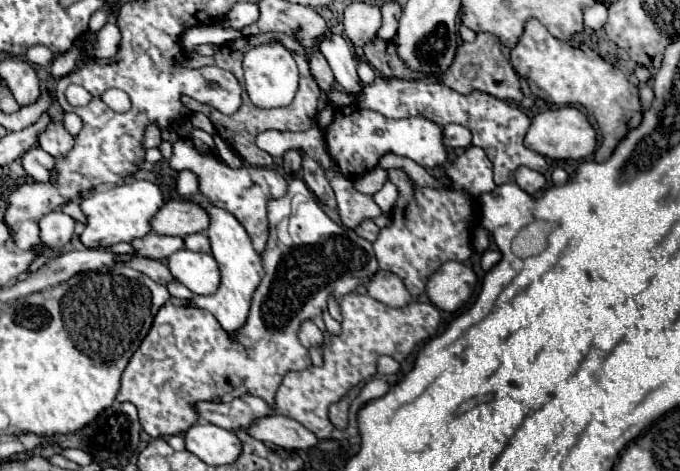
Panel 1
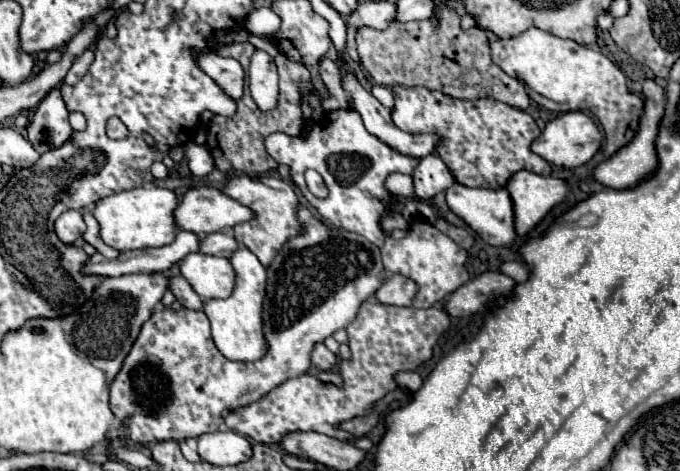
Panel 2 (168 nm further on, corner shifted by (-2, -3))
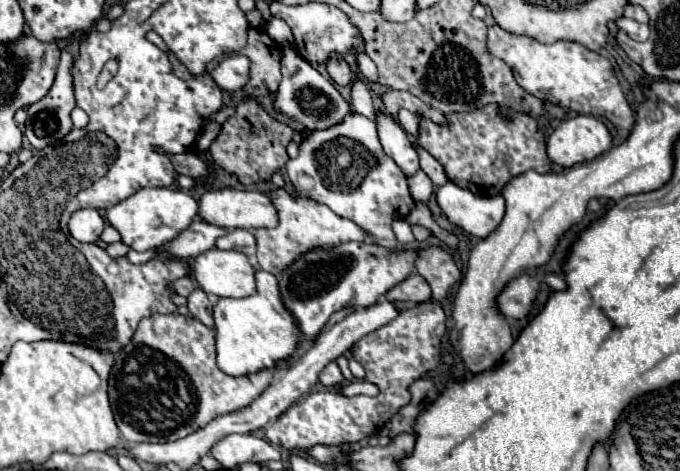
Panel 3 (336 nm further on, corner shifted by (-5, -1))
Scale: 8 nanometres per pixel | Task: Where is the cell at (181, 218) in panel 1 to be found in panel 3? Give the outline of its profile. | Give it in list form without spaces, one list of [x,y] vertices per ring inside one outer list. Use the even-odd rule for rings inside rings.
[[[222,188],[222,190],[206,190],[198,202],[198,216],[204,222],[210,222],[220,228],[274,228],[278,224],[278,214],[270,198],[262,192],[250,192],[250,190],[234,190],[234,188]]]

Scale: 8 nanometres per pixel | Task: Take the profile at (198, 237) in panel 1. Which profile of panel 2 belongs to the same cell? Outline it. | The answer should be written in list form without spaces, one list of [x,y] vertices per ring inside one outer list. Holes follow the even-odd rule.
[[[215,232],[209,234],[201,240],[201,252],[211,254],[211,256],[223,256],[223,258],[231,258],[231,254],[239,248],[239,242],[225,232]]]

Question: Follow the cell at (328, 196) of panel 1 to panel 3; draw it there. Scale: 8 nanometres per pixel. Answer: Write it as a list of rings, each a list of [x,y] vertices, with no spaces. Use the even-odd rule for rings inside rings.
[[[350,114],[350,118],[344,118],[338,126],[330,126],[330,130],[310,132],[300,144],[300,154],[286,162],[286,172],[302,196],[322,202],[338,216],[352,220],[384,248],[398,244],[390,224],[406,218],[416,204],[408,192],[406,174],[384,154],[376,124],[360,114]]]

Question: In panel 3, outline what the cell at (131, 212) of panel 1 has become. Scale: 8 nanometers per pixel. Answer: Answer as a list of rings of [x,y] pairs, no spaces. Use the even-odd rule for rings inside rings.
[[[140,188],[136,194],[108,208],[104,218],[110,222],[110,226],[114,226],[120,232],[122,242],[126,246],[144,252],[162,248],[166,242],[176,238],[184,228],[190,226],[196,214],[198,214],[198,202],[188,192],[170,188]]]

